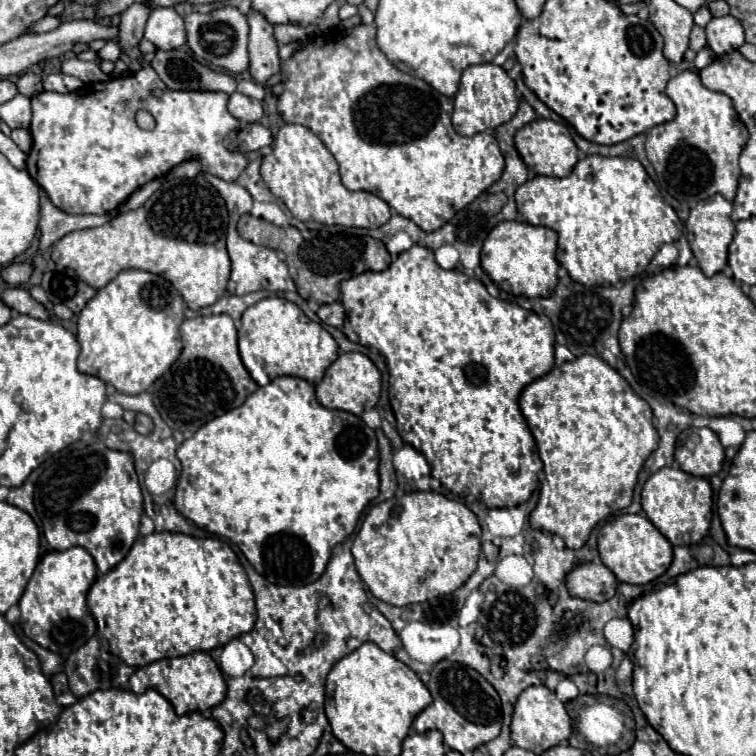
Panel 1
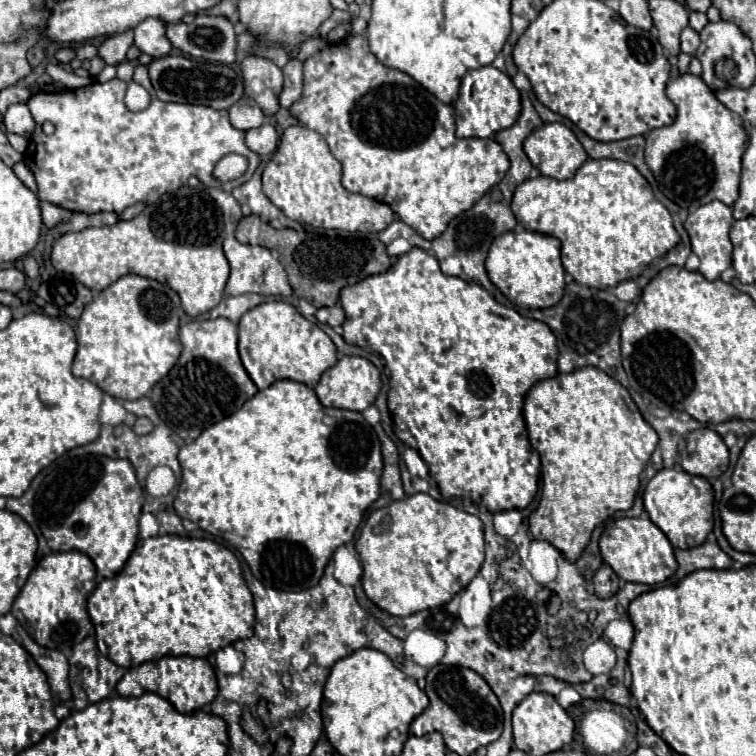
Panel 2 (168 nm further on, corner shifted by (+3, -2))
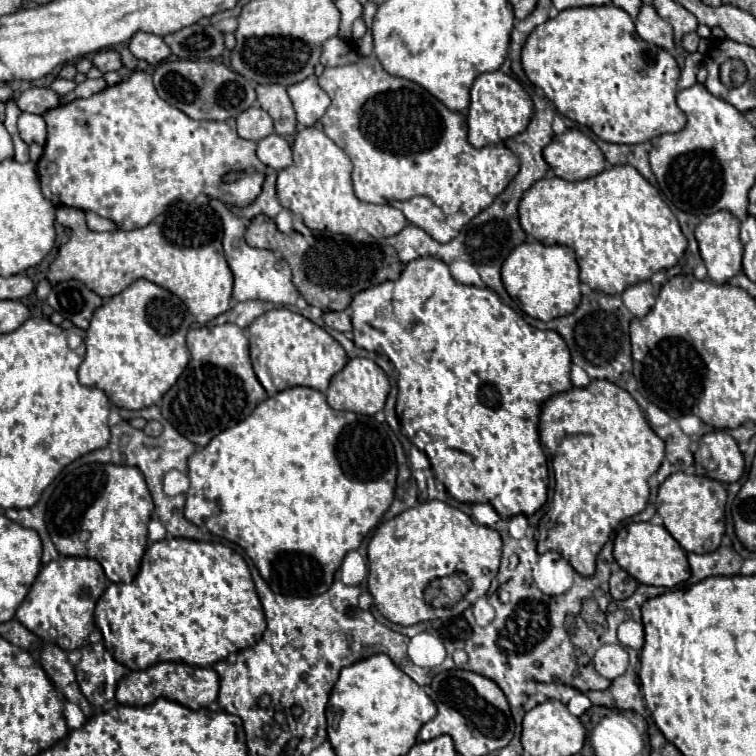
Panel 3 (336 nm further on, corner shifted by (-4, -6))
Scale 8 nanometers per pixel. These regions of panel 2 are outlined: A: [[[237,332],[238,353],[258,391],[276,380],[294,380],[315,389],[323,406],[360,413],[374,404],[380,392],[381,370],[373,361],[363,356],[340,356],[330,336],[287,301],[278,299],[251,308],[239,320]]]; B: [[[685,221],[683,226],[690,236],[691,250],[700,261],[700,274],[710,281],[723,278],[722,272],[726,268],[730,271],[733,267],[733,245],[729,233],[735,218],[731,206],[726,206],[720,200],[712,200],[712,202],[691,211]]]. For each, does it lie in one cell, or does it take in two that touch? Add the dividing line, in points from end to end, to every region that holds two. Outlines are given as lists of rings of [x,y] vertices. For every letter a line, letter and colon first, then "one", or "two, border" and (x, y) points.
A: two, border (340, 356), (321, 374), (315, 388)
B: one

